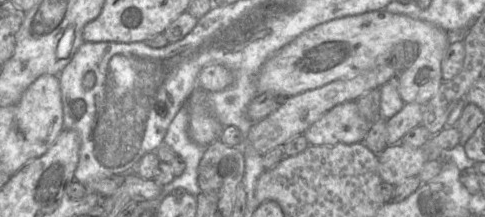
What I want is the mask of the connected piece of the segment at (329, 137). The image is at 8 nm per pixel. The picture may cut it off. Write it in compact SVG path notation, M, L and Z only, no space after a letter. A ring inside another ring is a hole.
M356 100L348 101L338 104L326 112L303 135L309 145L360 143L373 122L360 114Z

